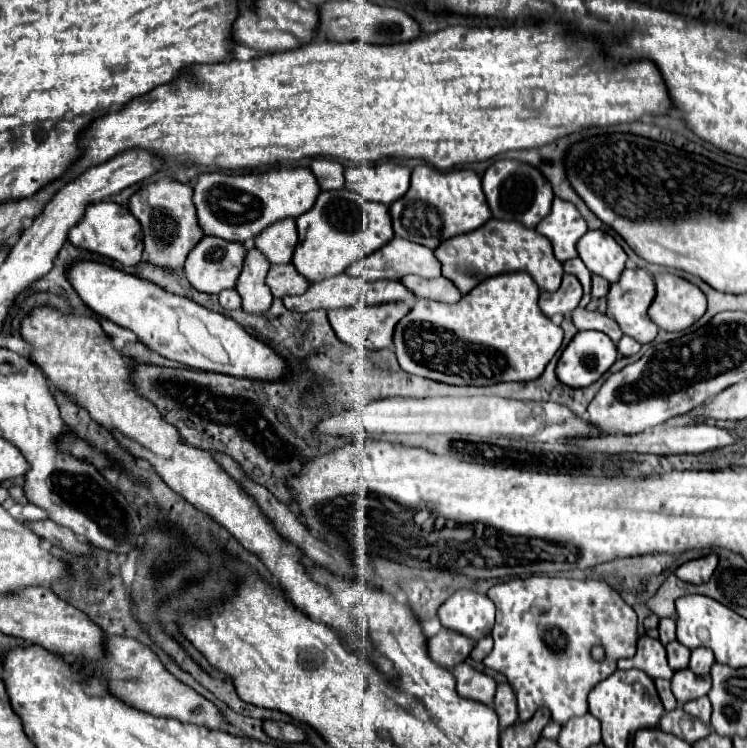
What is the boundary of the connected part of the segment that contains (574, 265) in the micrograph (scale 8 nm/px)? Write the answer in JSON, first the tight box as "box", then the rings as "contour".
{"box":[563,257,591,293],"contour":[[[579,257],[565,261],[563,269],[565,269],[565,273],[571,273],[581,281],[581,285],[585,287],[585,293],[591,291],[591,273],[589,273],[589,269],[585,267],[585,263]]]}

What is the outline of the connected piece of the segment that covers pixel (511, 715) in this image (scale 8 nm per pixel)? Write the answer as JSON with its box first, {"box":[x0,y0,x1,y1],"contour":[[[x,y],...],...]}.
{"box":[495,683,519,729],"contour":[[[501,683],[497,687],[497,695],[495,695],[495,711],[499,715],[499,723],[505,729],[507,725],[517,723],[519,713],[517,713],[517,699],[515,699],[515,691],[509,683]]]}

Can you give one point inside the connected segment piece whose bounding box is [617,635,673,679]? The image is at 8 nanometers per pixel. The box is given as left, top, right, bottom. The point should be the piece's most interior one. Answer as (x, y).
(650, 657)

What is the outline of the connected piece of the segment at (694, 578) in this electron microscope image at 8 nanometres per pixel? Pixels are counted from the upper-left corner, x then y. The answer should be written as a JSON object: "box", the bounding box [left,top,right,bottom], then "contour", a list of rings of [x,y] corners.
{"box":[675,553,719,583],"contour":[[[709,553],[707,557],[699,557],[699,559],[691,559],[687,563],[683,563],[675,575],[681,579],[681,581],[687,581],[687,583],[707,583],[711,579],[711,573],[715,571],[719,563],[719,555],[717,553]]]}

